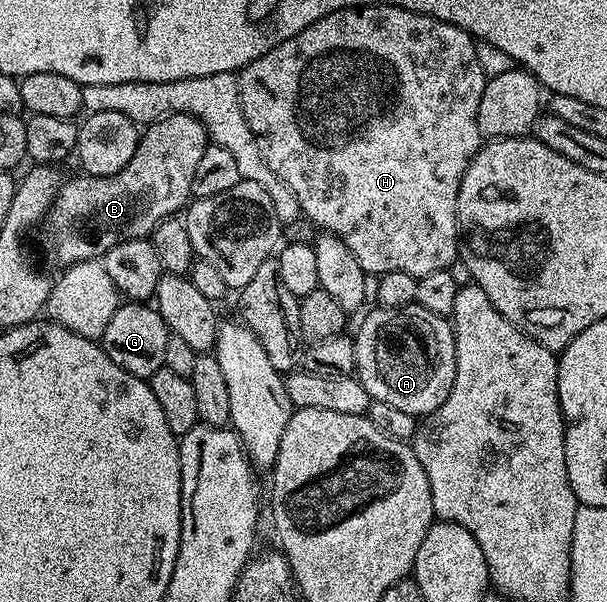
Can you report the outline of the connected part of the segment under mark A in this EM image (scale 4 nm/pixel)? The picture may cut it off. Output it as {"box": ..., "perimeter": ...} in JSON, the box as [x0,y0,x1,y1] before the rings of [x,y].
{"box":[354,305,457,417],"perimeter":[[[417,305],[409,307],[376,306],[363,319],[359,332],[354,332],[355,370],[358,381],[368,391],[371,399],[386,401],[404,413],[416,417],[432,415],[449,397],[457,369],[455,329],[444,316],[429,313]]]}

